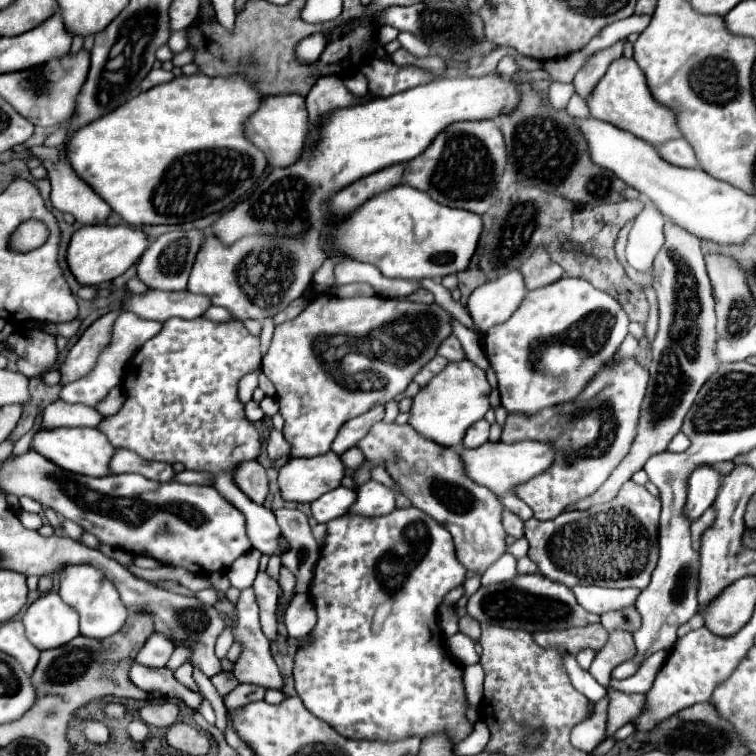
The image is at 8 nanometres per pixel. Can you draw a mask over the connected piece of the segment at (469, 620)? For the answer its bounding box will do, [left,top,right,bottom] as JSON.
[459,615,481,641]

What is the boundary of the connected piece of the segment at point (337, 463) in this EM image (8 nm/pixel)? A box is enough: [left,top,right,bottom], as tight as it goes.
[279,451,343,503]

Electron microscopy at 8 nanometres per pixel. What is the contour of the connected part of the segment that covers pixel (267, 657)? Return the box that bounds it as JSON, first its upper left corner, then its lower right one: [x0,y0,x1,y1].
[231,589,283,689]

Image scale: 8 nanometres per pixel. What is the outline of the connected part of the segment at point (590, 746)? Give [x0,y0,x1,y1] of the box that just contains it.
[571,699,609,753]

